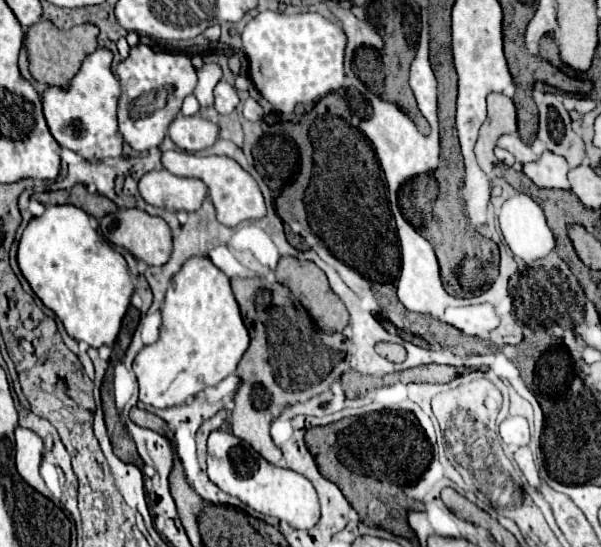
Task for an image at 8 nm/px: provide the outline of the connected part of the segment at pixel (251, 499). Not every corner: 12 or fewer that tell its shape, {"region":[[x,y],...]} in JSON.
{"region":[[231,431],[209,435],[207,473],[293,529],[319,521],[315,487]]}

